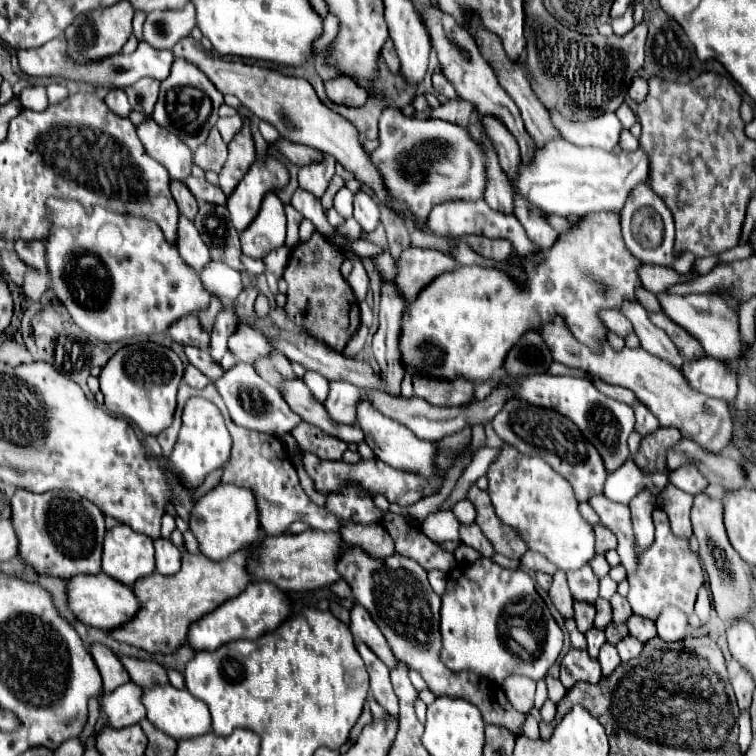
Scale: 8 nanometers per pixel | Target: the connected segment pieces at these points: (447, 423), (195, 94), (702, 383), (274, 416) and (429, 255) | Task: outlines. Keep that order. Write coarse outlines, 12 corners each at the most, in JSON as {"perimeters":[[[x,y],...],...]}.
{"perimeters":[[[495,389],[467,407],[435,407],[367,391],[383,415],[437,441],[487,425],[513,393]],[[189,61],[161,81],[151,117],[191,151],[223,95]],[[697,359],[681,367],[699,393],[735,401],[737,371],[725,361]],[[237,363],[215,381],[241,427],[283,435],[303,421],[283,395]],[[409,247],[397,287],[409,301],[457,263],[437,249]]]}

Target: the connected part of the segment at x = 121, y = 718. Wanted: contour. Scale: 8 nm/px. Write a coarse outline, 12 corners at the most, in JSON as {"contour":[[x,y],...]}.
{"contour":[[133,681],[103,695],[111,727],[145,719],[147,709]]}

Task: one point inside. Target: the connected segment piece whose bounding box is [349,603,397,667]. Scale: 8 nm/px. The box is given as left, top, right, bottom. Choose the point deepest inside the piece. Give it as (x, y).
(361, 625)

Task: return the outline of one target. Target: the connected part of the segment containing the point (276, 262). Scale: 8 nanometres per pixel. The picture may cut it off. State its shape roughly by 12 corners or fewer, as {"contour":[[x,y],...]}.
{"contour":[[279,247],[263,257],[265,271],[281,277],[289,249]]}

